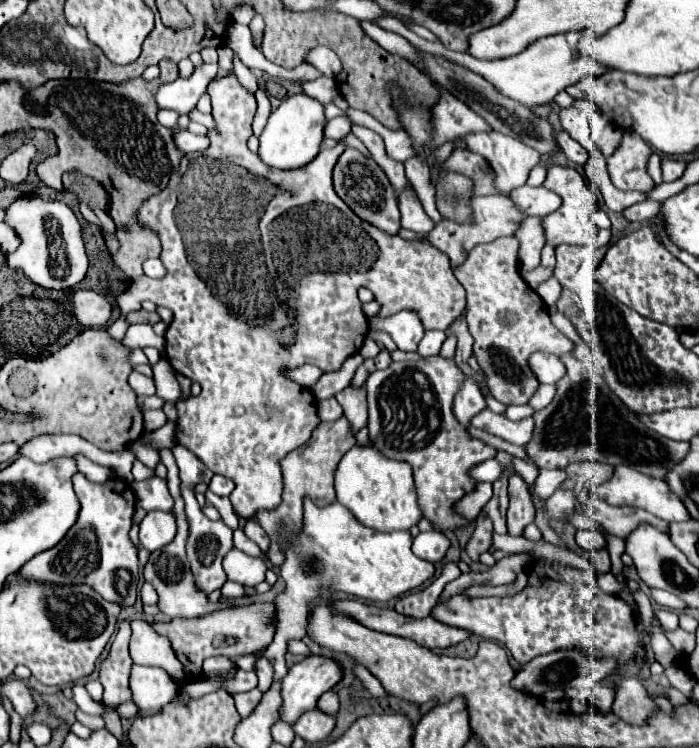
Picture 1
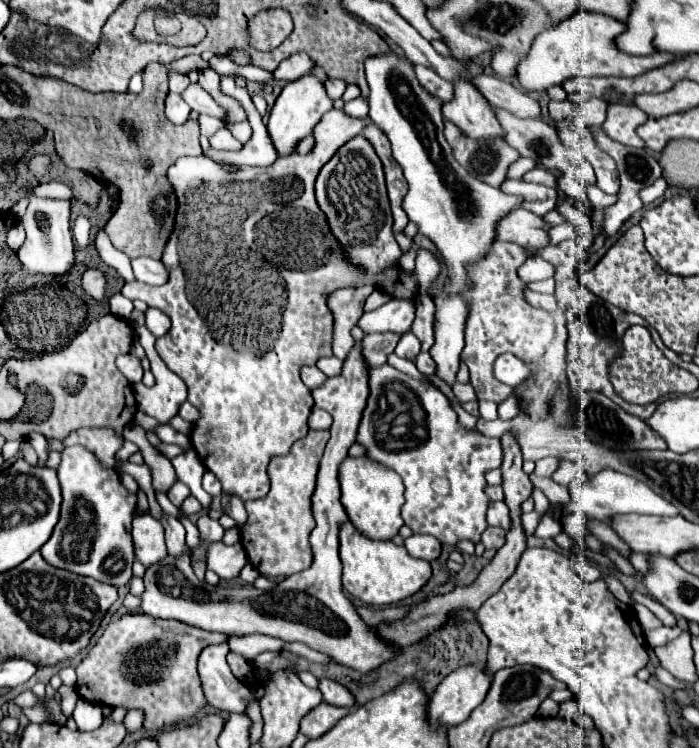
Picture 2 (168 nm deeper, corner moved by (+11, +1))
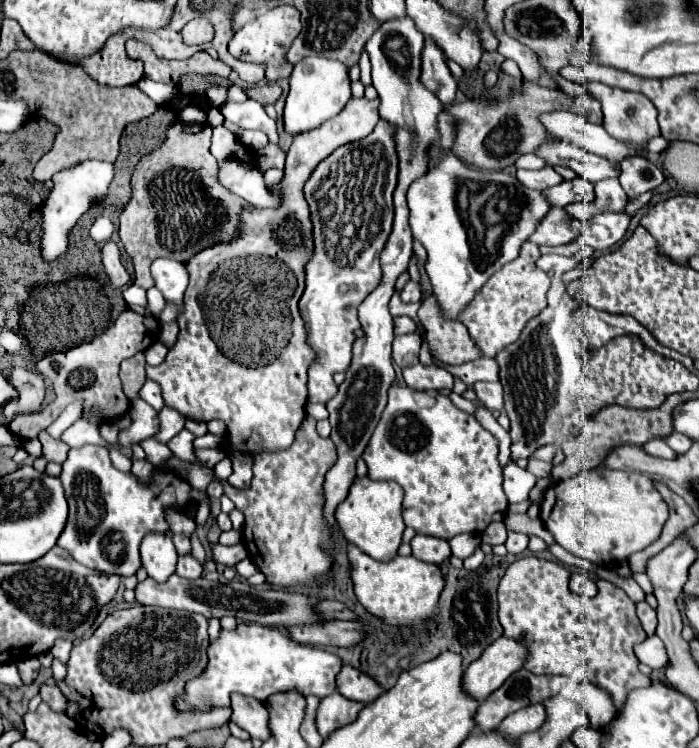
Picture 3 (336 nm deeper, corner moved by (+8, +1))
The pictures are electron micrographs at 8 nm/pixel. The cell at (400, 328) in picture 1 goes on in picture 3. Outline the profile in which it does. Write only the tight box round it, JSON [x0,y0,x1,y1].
[401,282,421,302]

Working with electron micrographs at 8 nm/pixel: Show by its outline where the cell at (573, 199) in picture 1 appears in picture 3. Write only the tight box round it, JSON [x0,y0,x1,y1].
[517,166,563,190]

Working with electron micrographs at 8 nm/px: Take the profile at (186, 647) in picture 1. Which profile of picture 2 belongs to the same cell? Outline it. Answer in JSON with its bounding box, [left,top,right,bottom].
[76,612,228,732]

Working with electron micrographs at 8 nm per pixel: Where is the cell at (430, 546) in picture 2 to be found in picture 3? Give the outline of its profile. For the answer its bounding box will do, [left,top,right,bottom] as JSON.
[411,534,451,564]

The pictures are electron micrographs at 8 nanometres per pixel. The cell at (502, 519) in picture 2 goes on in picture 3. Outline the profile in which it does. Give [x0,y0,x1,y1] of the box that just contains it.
[505,530,529,554]

